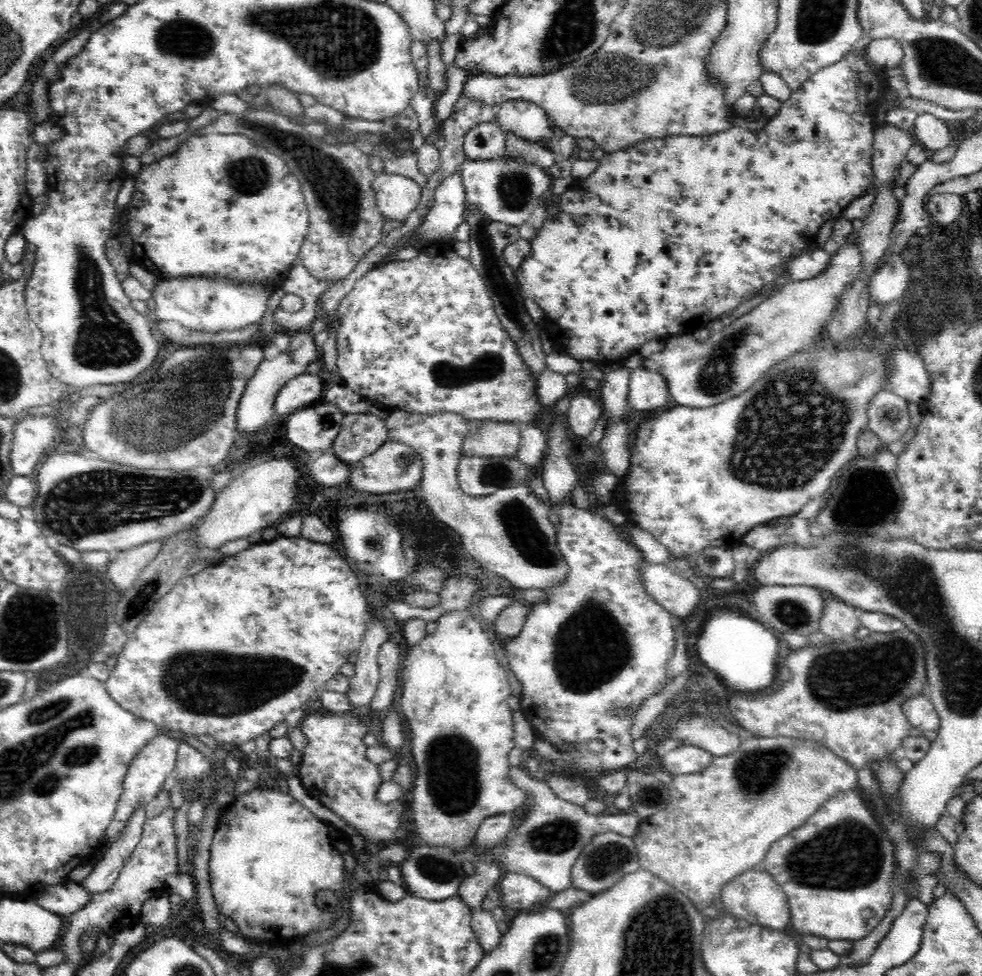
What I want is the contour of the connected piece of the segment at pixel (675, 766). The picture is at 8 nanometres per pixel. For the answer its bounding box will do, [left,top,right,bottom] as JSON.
[662,745,715,777]

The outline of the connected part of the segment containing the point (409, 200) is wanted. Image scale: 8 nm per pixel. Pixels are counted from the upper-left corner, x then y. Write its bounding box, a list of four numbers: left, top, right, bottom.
[372,172,422,224]

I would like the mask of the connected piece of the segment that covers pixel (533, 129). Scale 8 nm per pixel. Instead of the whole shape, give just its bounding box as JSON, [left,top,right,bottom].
[496,99,552,146]

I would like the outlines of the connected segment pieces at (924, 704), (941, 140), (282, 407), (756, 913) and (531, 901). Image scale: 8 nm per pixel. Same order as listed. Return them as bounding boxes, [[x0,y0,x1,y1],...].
[[902,694,939,732],[911,113,954,154],[275,373,327,418],[720,868,790,930],[500,871,552,911]]

